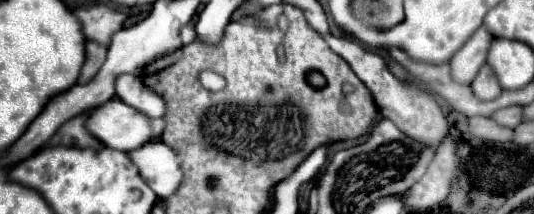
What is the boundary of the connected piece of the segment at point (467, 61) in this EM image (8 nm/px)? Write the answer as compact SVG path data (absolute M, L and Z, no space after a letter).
M481 25L471 39L453 55L451 59L451 75L457 83L469 85L475 79L475 73L485 65L491 41L495 37L489 33L485 25Z

